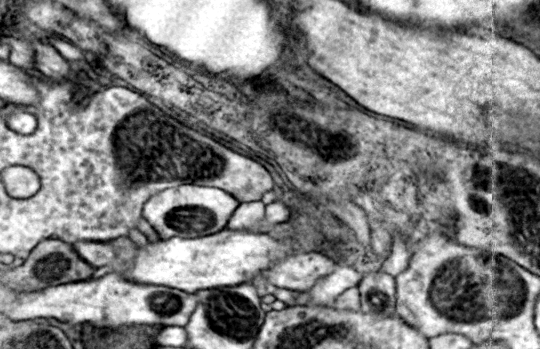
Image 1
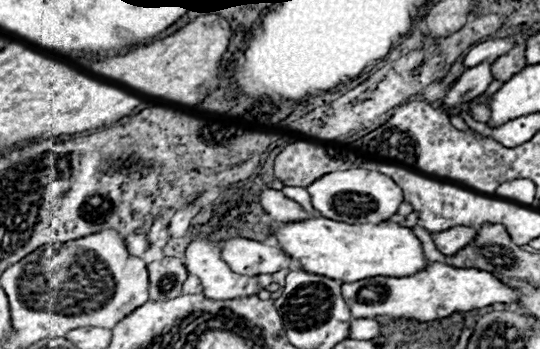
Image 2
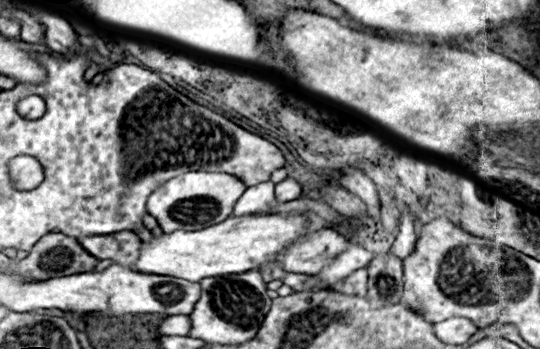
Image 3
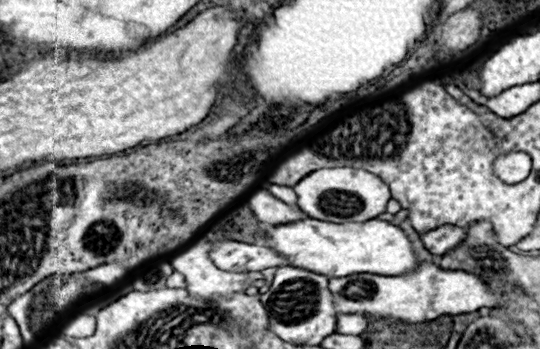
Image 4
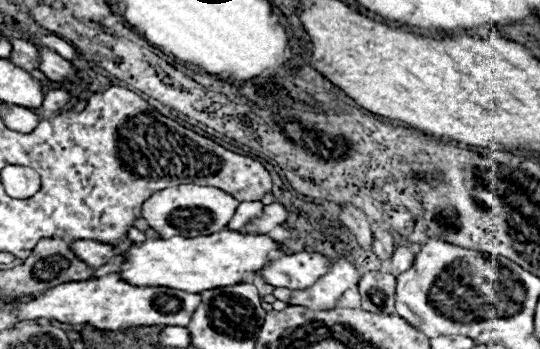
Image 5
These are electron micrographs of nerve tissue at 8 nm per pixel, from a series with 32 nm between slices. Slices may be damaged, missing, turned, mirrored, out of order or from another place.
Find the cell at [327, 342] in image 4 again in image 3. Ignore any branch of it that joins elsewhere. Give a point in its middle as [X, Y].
[175, 346]

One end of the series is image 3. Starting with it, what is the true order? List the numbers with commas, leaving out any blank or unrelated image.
3, 1, 5, 2, 4

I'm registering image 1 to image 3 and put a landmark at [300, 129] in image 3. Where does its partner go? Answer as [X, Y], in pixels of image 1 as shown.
[289, 152]

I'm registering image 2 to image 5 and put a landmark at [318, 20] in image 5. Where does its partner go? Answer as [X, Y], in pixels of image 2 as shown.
[215, 38]

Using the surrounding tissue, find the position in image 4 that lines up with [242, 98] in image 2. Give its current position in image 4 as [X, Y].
[260, 100]

